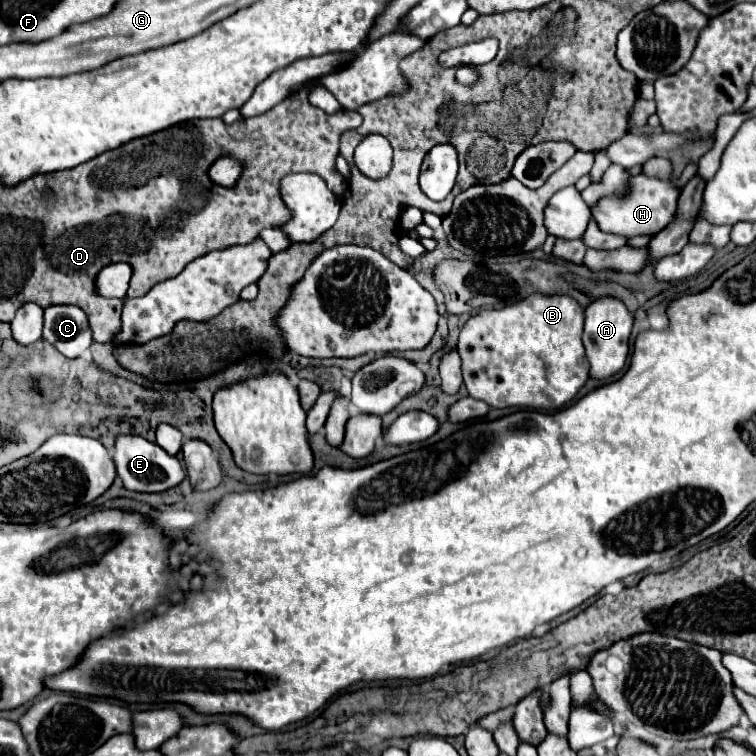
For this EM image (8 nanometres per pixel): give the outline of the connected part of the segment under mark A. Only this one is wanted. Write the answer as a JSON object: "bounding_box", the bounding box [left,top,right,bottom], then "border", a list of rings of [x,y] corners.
{"bounding_box":[582,297,634,379],"border":[[[602,297],[584,311],[582,341],[584,341],[584,349],[586,349],[586,359],[590,363],[592,379],[610,379],[626,365],[628,337],[632,331],[632,321],[634,321],[634,317],[626,309],[626,305],[622,301],[616,301],[614,297]]]}

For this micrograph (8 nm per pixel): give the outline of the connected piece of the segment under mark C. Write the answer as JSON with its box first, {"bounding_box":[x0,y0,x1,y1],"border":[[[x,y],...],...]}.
{"bounding_box":[42,305,92,359],"border":[[[52,305],[44,311],[42,337],[68,359],[80,357],[92,345],[86,313],[70,305]]]}

